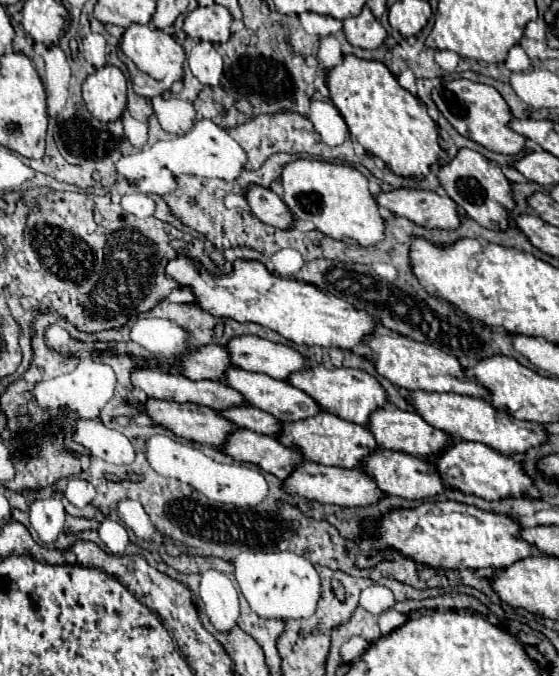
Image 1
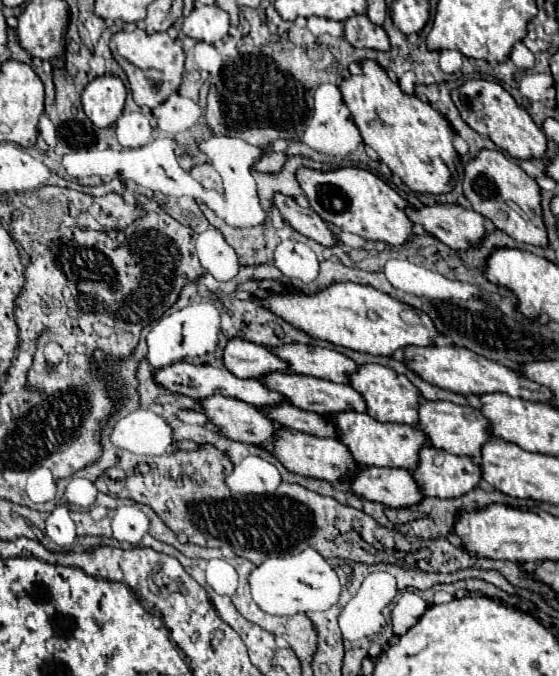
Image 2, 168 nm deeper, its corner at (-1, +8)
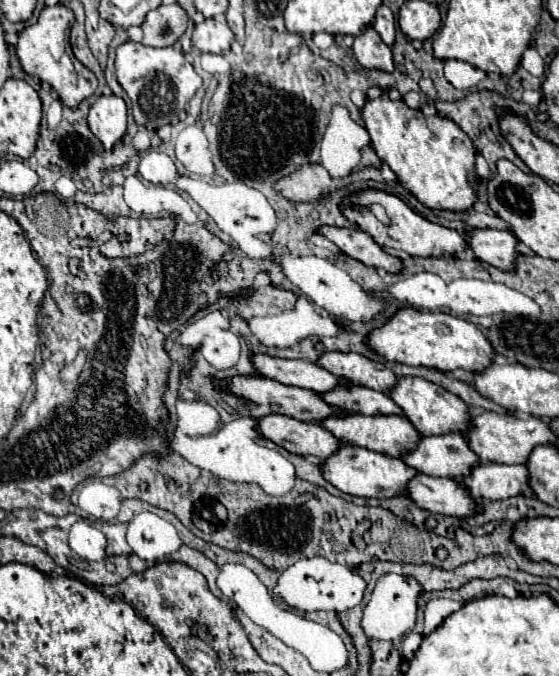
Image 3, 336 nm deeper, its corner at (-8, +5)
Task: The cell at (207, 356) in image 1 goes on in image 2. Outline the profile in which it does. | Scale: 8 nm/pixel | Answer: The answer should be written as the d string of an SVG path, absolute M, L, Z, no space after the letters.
M229 339L223 357L225 369L237 377L261 377L271 371L287 371L287 363L277 359L269 349L257 347L247 339Z

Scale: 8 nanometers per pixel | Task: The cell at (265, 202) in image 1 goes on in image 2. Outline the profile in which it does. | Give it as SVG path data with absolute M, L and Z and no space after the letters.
M275 193L273 195L273 205L279 209L281 217L301 235L321 243L321 245L335 245L333 231L327 227L327 223L313 211L313 209L303 209L295 203L295 199Z

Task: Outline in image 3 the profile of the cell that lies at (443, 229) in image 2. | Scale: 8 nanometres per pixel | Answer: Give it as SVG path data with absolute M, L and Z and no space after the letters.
M474 230L468 244L482 262L500 270L512 270L516 266L516 254L520 254L516 248L518 238L504 230Z

